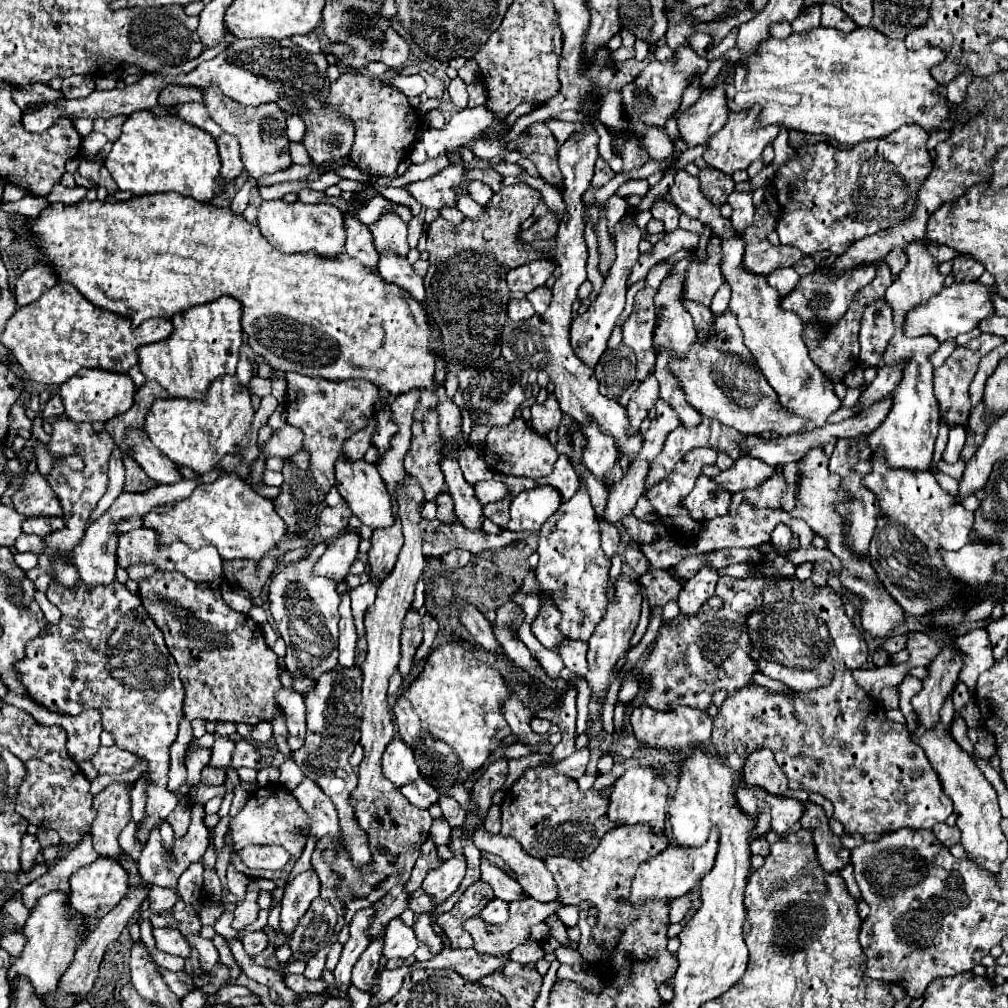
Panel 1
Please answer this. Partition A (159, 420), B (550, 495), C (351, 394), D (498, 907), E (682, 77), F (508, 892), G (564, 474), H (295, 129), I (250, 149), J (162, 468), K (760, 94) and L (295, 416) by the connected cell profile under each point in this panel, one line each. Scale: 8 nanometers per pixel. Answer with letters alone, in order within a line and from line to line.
A
B
C L
D
E
F
G
H
I
J
K

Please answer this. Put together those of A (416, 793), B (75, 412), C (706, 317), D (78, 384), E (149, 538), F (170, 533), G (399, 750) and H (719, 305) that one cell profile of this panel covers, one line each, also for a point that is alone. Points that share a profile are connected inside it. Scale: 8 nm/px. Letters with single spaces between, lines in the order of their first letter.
A
B D
C
E
F
G
H

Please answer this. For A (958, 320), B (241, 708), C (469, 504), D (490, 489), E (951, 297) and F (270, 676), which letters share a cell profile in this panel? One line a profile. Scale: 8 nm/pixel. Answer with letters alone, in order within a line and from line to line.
A E
B F
C
D

